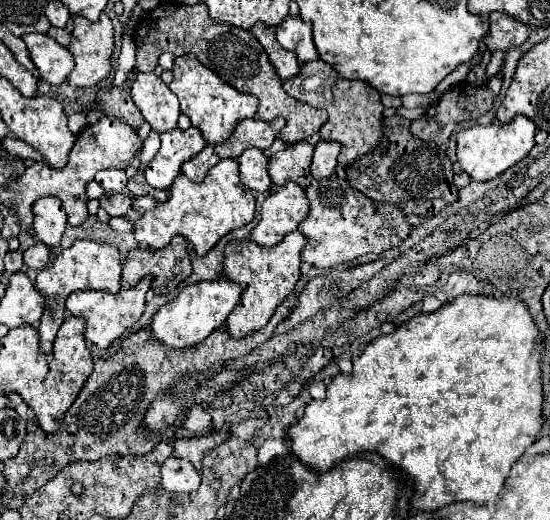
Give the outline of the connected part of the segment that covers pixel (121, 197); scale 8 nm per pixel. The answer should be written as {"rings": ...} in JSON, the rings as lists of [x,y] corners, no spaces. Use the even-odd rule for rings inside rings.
{"rings":[[[108,193],[100,199],[100,207],[110,217],[125,216],[132,208],[132,197],[124,195],[124,193]]]}

